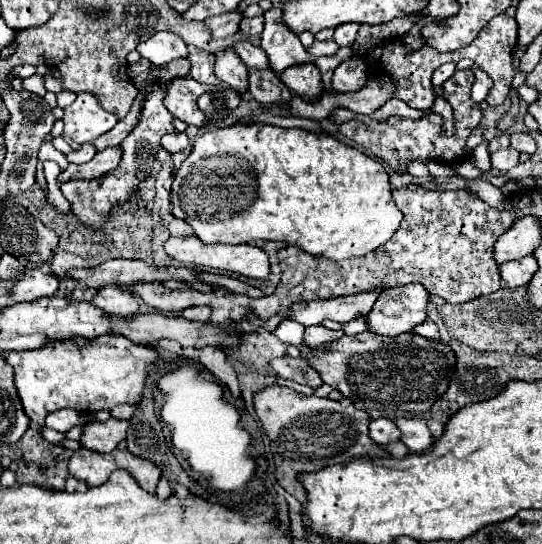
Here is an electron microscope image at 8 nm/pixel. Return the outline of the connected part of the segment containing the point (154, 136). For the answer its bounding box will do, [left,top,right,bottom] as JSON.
[61,74,177,230]

